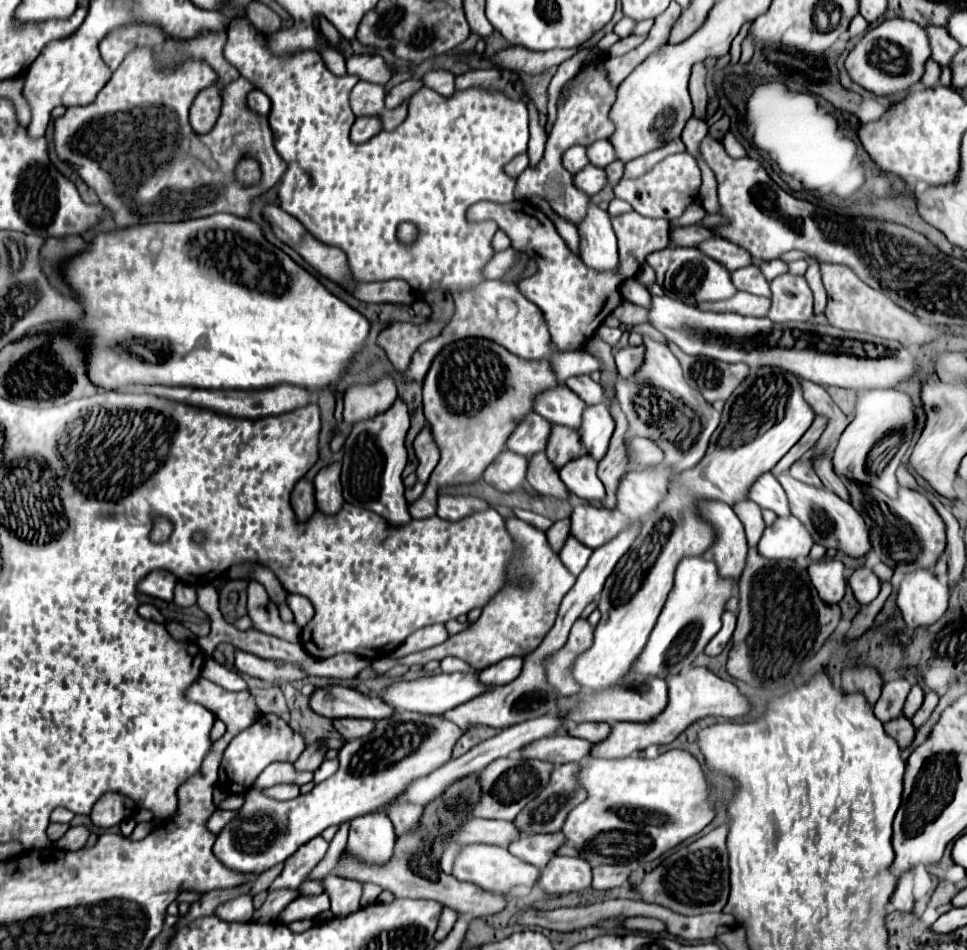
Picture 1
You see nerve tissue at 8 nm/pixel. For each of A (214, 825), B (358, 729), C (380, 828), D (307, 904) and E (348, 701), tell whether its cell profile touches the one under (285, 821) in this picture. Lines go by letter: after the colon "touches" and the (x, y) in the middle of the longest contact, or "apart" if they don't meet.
A: touches (229, 822)
B: touches (363, 736)
C: touches (361, 815)
D: apart
E: touches (386, 717)

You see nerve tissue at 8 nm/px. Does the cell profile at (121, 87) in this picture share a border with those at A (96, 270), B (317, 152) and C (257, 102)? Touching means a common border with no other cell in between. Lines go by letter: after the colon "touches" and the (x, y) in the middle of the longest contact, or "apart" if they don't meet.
A: touches (183, 220)
B: touches (275, 149)
C: touches (249, 108)

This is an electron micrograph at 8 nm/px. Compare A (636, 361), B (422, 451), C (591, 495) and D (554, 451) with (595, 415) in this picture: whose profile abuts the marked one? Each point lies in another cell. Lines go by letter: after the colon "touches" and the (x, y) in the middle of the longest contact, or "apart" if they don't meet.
A: apart
B: apart
C: touches (592, 457)
D: touches (581, 442)

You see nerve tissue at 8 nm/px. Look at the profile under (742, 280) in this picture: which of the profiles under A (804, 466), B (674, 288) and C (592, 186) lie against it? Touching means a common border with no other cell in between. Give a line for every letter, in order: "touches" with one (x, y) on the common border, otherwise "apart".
A: apart
B: touches (733, 282)
C: apart

